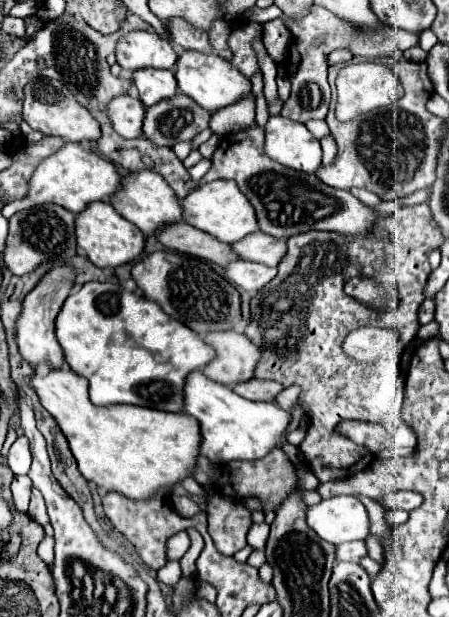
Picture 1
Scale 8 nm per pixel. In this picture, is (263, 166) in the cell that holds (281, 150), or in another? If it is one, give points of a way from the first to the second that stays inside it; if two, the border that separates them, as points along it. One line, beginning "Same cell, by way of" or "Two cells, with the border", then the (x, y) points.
Two cells, with the border (265, 129), (264, 150), (272, 160), (275, 160), (276, 162), (279, 162), (280, 164), (287, 166), (288, 168), (299, 170), (303, 173), (316, 173)

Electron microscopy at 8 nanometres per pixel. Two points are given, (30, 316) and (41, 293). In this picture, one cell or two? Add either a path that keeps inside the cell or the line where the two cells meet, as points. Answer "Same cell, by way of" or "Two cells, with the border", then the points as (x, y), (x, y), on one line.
Same cell, by way of (30, 305)

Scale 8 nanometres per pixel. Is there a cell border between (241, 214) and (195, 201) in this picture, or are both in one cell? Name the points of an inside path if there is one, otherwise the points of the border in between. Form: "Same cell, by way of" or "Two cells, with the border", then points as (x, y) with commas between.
Same cell, by way of (218, 209)

